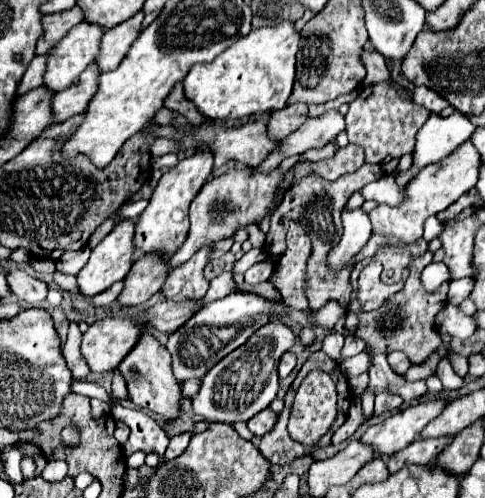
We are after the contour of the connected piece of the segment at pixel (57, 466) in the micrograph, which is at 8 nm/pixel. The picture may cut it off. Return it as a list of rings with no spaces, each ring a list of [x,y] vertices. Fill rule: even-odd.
[[[50,460],[50,462],[46,464],[44,472],[42,472],[42,478],[44,478],[46,482],[58,482],[58,480],[66,478],[66,472],[68,472],[66,462],[62,462],[62,460]]]

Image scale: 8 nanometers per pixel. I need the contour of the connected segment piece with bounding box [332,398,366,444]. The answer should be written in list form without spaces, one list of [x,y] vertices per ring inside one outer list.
[[[354,398],[346,422],[344,422],[344,424],[334,432],[334,436],[332,436],[332,444],[342,444],[342,442],[346,442],[346,440],[358,430],[358,426],[362,426],[364,422],[366,422],[366,418],[364,418],[364,414],[362,414],[360,398]]]

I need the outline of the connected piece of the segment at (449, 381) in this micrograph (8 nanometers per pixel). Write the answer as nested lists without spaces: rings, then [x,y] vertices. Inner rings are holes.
[[[446,356],[440,360],[440,364],[436,368],[436,374],[444,384],[444,390],[448,390],[448,392],[450,390],[460,390],[464,386],[464,380],[452,370],[452,364],[450,364],[450,360]]]

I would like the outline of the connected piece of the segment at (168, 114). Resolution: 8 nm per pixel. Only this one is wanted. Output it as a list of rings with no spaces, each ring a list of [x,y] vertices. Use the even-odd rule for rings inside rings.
[[[162,107],[158,110],[153,118],[153,122],[161,126],[172,125],[175,121],[175,112]]]

